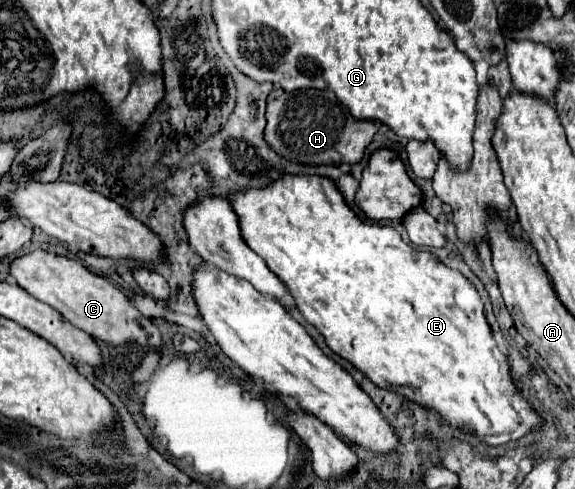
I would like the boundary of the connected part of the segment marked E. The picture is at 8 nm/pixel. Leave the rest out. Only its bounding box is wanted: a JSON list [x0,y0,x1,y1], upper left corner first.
[184,173,544,445]

